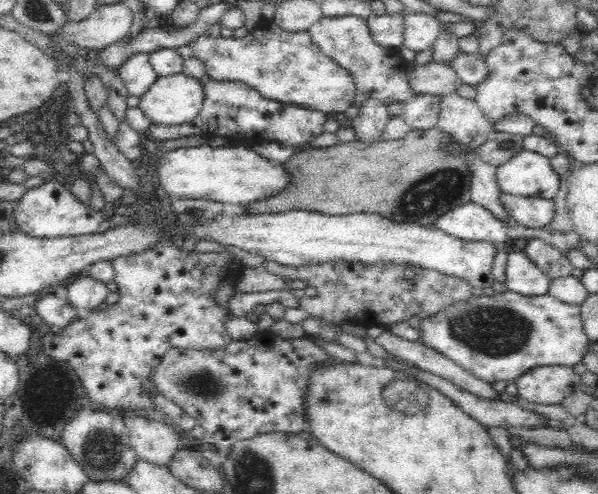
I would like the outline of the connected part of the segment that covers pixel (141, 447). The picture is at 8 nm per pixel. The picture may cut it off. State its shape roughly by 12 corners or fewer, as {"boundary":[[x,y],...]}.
{"boundary":[[121,416],[137,459],[168,467],[182,447],[171,425]]}

